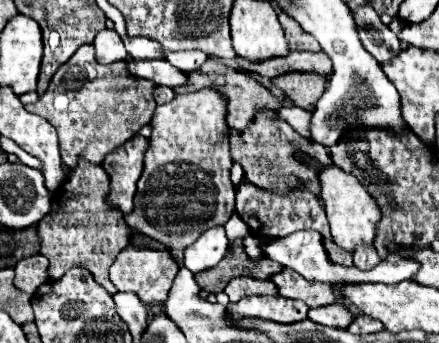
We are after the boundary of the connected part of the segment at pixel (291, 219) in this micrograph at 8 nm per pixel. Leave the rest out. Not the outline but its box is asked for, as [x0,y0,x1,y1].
[236,182,352,266]

